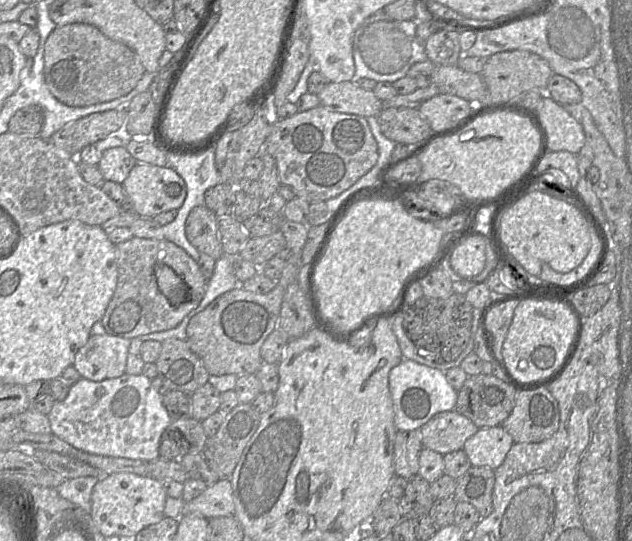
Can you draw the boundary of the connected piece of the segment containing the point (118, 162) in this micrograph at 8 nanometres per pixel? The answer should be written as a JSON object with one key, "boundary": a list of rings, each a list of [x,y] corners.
{"boundary":[[[120,146],[103,151],[97,166],[104,180],[122,184],[136,164],[126,147]]]}

